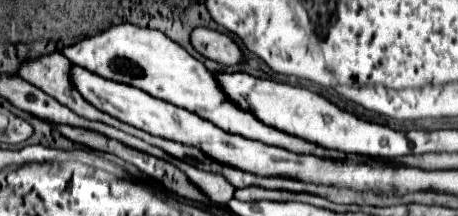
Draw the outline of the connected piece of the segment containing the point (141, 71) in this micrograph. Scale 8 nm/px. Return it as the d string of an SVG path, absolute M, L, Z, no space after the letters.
M130 22L110 26L108 30L84 38L78 44L72 44L68 48L60 50L72 64L82 66L94 74L100 74L106 80L130 84L134 88L140 88L154 98L166 100L174 106L186 108L222 130L230 134L242 134L244 138L254 138L260 142L268 142L272 146L282 146L286 150L294 150L298 154L314 154L314 156L326 156L326 158L348 158L348 160L366 160L368 156L358 154L338 154L338 150L322 150L320 146L310 146L302 142L300 138L290 138L288 134L278 134L278 130L270 130L270 126L262 126L262 122L256 122L254 116L238 110L220 90L220 86L214 82L212 72L192 58L180 44L166 38L166 34L150 28L142 28Z

